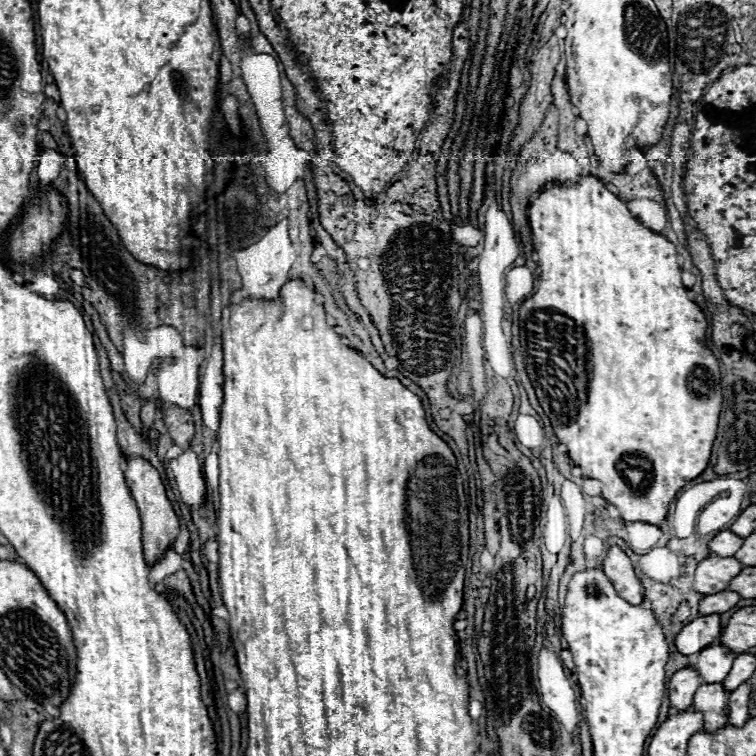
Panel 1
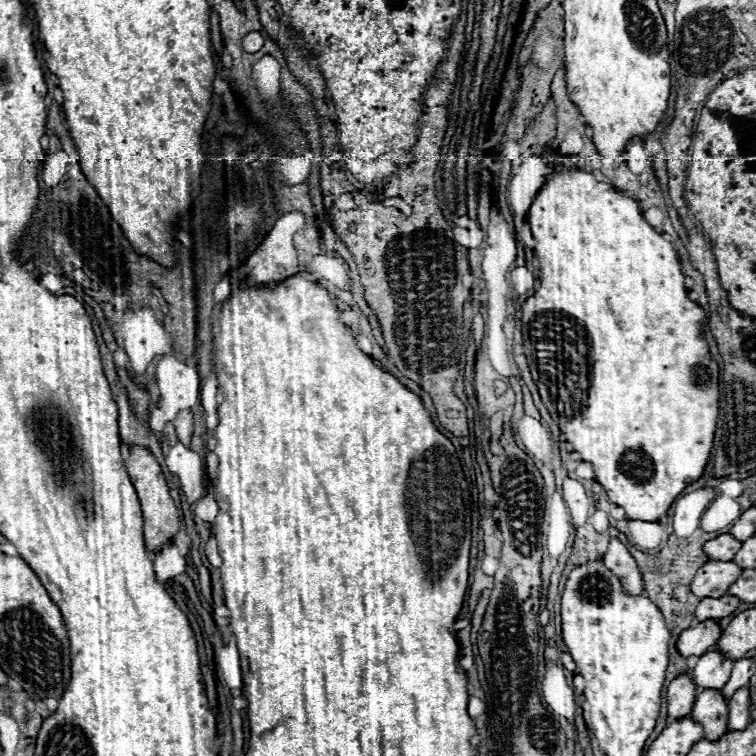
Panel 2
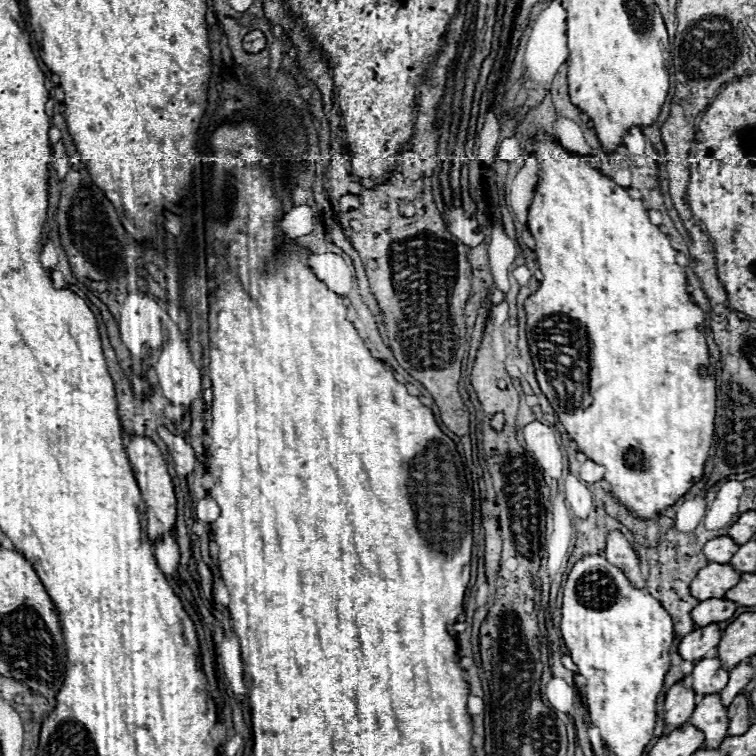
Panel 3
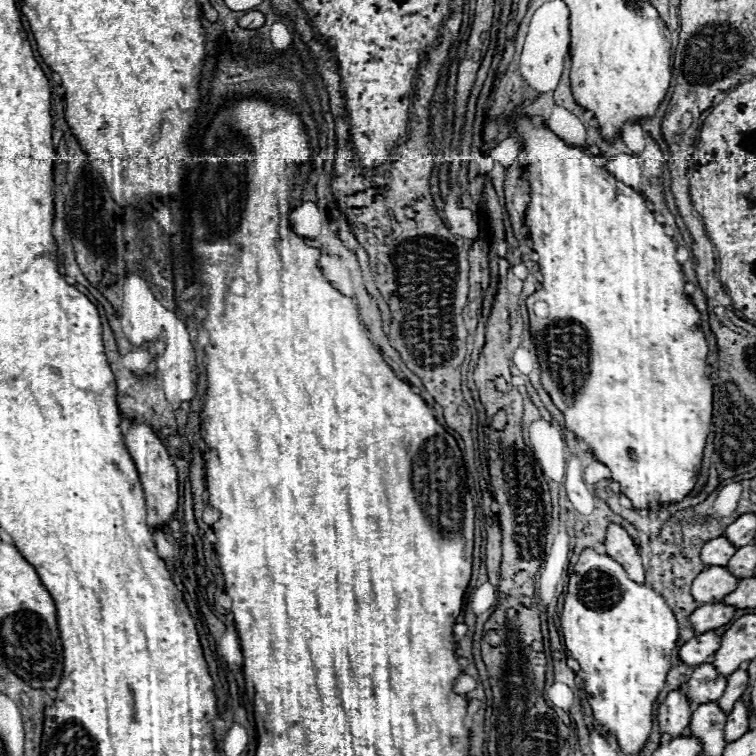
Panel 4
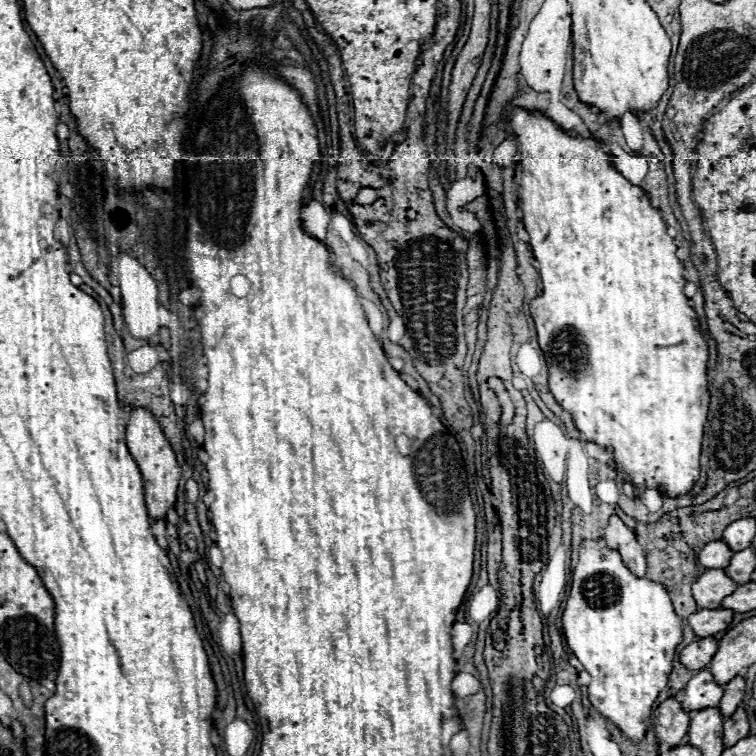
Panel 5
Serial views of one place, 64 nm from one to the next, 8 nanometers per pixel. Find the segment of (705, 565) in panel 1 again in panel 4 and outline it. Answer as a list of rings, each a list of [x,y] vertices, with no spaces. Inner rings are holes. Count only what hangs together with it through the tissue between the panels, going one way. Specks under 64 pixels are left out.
[[[706,568],[700,572],[692,584],[692,596],[696,602],[702,604],[716,604],[722,602],[724,596],[734,592],[738,586],[738,578],[734,578],[728,568]]]

